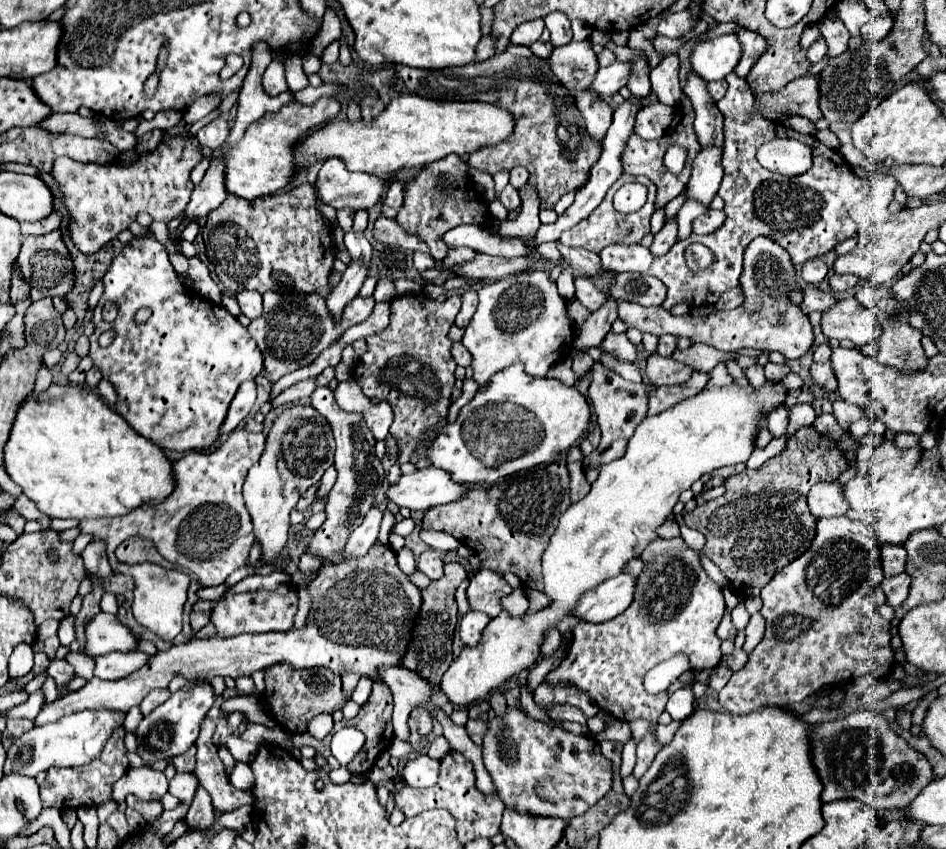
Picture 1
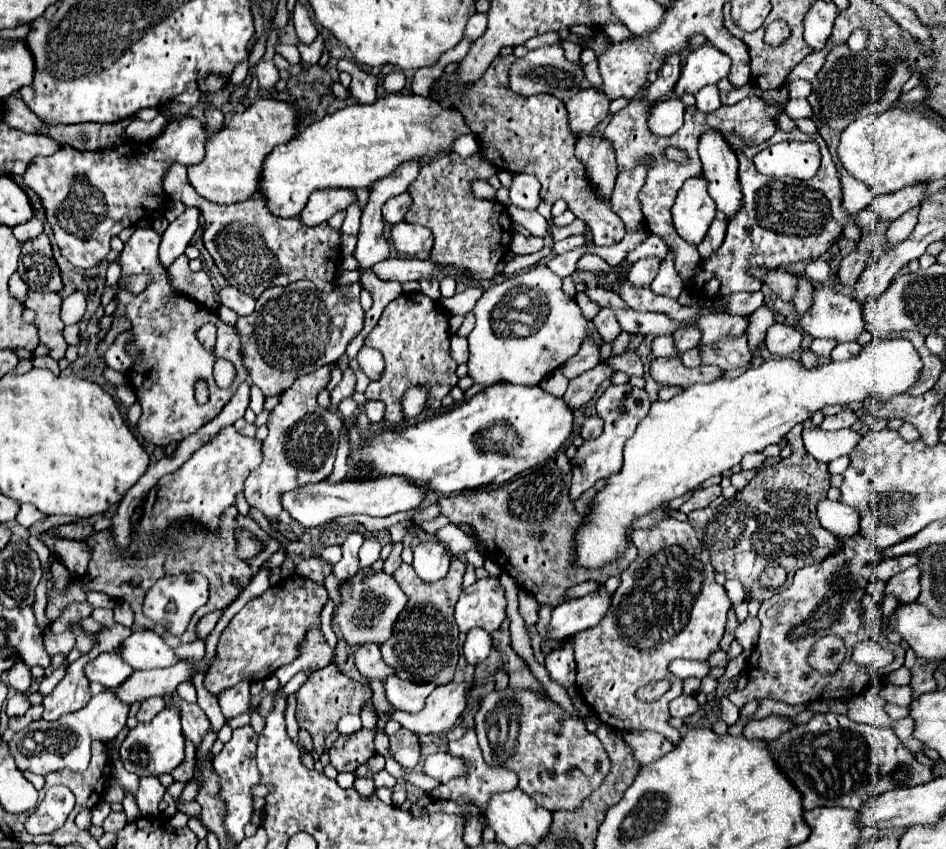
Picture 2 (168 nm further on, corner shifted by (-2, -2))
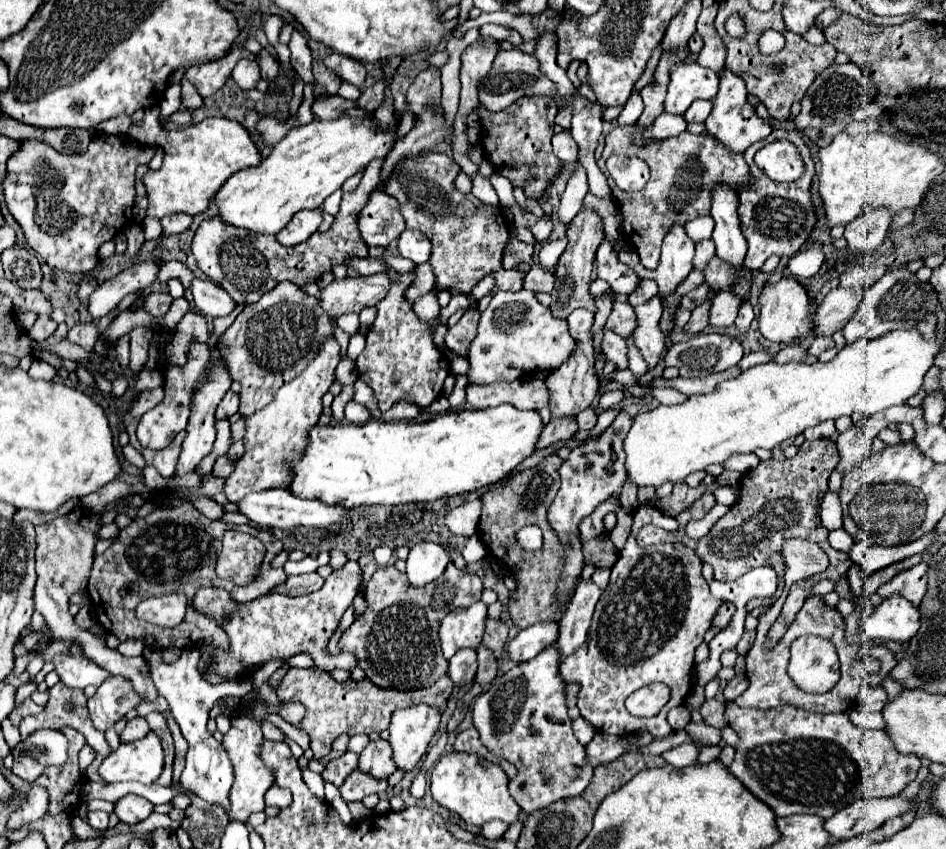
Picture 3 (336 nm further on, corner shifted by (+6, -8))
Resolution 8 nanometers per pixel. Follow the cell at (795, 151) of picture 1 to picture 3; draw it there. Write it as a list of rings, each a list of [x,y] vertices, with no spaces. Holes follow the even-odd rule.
[[[776,140],[756,152],[756,166],[774,182],[794,182],[804,174],[804,160],[798,148],[788,140]]]

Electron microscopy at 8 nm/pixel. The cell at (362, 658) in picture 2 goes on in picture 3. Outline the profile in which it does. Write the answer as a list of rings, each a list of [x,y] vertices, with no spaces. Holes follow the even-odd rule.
[[[348,560],[340,570],[334,570],[322,590],[304,594],[304,596],[286,596],[286,594],[266,594],[244,606],[228,598],[228,592],[218,586],[208,586],[196,592],[194,606],[216,618],[216,622],[228,634],[228,648],[214,650],[214,656],[206,664],[206,674],[220,676],[224,682],[236,680],[240,676],[250,676],[250,672],[272,660],[288,660],[294,654],[306,652],[314,658],[314,664],[320,670],[344,668],[352,670],[357,666],[357,659],[352,654],[341,652],[338,656],[329,654],[327,644],[334,634],[350,602],[356,596],[356,586],[360,582],[360,566],[358,562]],[[230,614],[230,622],[224,622],[224,616]]]

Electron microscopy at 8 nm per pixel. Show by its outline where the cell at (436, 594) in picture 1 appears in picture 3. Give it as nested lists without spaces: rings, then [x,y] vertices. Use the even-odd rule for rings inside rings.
[[[452,562],[444,574],[434,582],[414,588],[404,572],[398,572],[392,564],[378,568],[366,584],[366,612],[344,632],[340,650],[352,652],[358,658],[358,666],[380,688],[394,690],[420,690],[432,686],[446,674],[448,662],[440,650],[438,626],[442,618],[458,608],[470,606],[480,600],[482,580],[468,570],[458,570]]]

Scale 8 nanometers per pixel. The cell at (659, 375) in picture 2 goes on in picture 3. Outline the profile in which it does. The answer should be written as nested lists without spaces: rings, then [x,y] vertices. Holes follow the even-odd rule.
[[[732,366],[730,370],[722,372],[722,374],[712,374],[708,378],[664,378],[664,376],[658,376],[650,382],[650,386],[656,386],[656,388],[676,388],[680,390],[682,394],[686,396],[692,396],[692,394],[706,394],[706,392],[712,392],[714,386],[722,380],[728,380],[728,378],[736,378],[740,374],[740,368],[738,366]]]

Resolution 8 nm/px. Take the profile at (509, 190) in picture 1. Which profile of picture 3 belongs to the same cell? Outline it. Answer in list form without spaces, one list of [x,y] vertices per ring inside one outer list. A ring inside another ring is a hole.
[[[486,40],[484,44],[472,44],[464,50],[462,54],[462,68],[460,68],[460,82],[462,82],[462,90],[460,90],[460,99],[458,111],[455,116],[454,122],[454,160],[464,168],[464,172],[474,178],[478,174],[478,166],[468,162],[468,158],[464,156],[470,146],[478,146],[480,144],[470,144],[466,140],[465,130],[467,128],[466,118],[468,118],[468,112],[472,112],[474,108],[480,106],[478,102],[478,84],[480,84],[480,78],[484,78],[494,62],[494,56],[496,56],[496,46],[494,46],[494,40]]]

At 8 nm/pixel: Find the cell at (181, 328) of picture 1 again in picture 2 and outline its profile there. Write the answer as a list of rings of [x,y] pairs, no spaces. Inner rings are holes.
[[[150,226],[136,228],[132,238],[126,242],[118,258],[122,264],[122,274],[124,276],[148,274],[152,276],[152,282],[138,296],[130,294],[128,290],[122,290],[116,296],[118,308],[114,316],[128,316],[132,320],[130,334],[134,336],[134,342],[128,346],[128,352],[134,356],[134,366],[128,372],[128,376],[134,384],[136,398],[142,406],[138,432],[142,434],[144,440],[152,442],[154,446],[166,446],[172,440],[176,442],[184,440],[184,436],[190,436],[208,420],[218,416],[224,404],[228,404],[228,400],[236,392],[236,388],[248,378],[248,372],[240,362],[240,342],[236,336],[236,328],[224,324],[216,312],[210,312],[208,308],[196,304],[192,298],[174,292],[166,268],[160,268],[160,260],[156,260],[158,246],[160,246],[160,236]],[[208,322],[218,328],[218,340],[214,352],[204,350],[196,338],[196,332]],[[138,354],[142,354],[142,362],[136,362]],[[216,358],[226,358],[236,368],[234,382],[226,390],[218,388],[212,376]],[[198,378],[204,378],[210,390],[210,400],[202,406],[194,398],[194,384],[198,382]]]

